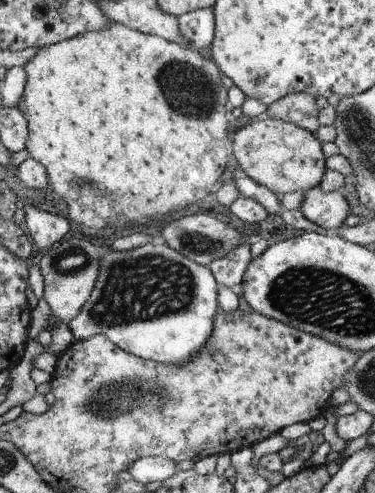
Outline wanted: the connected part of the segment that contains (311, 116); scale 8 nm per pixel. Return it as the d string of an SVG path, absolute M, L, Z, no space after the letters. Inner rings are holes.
M293 92L267 105L264 116L271 119L282 119L314 136L320 126L315 101L309 94Z

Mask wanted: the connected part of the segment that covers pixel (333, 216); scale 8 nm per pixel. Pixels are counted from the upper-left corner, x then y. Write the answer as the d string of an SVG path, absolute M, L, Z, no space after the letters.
M319 185L303 191L298 210L306 220L328 233L335 233L349 215L342 192L326 193Z

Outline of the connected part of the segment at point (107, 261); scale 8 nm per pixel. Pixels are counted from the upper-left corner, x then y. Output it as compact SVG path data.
M148 243L116 253L109 251L109 248L104 248L93 291L75 319L67 324L76 341L101 334L109 338L114 346L135 357L177 367L189 363L191 358L207 350L218 306L218 288L208 268L188 260L164 243L157 246Z

